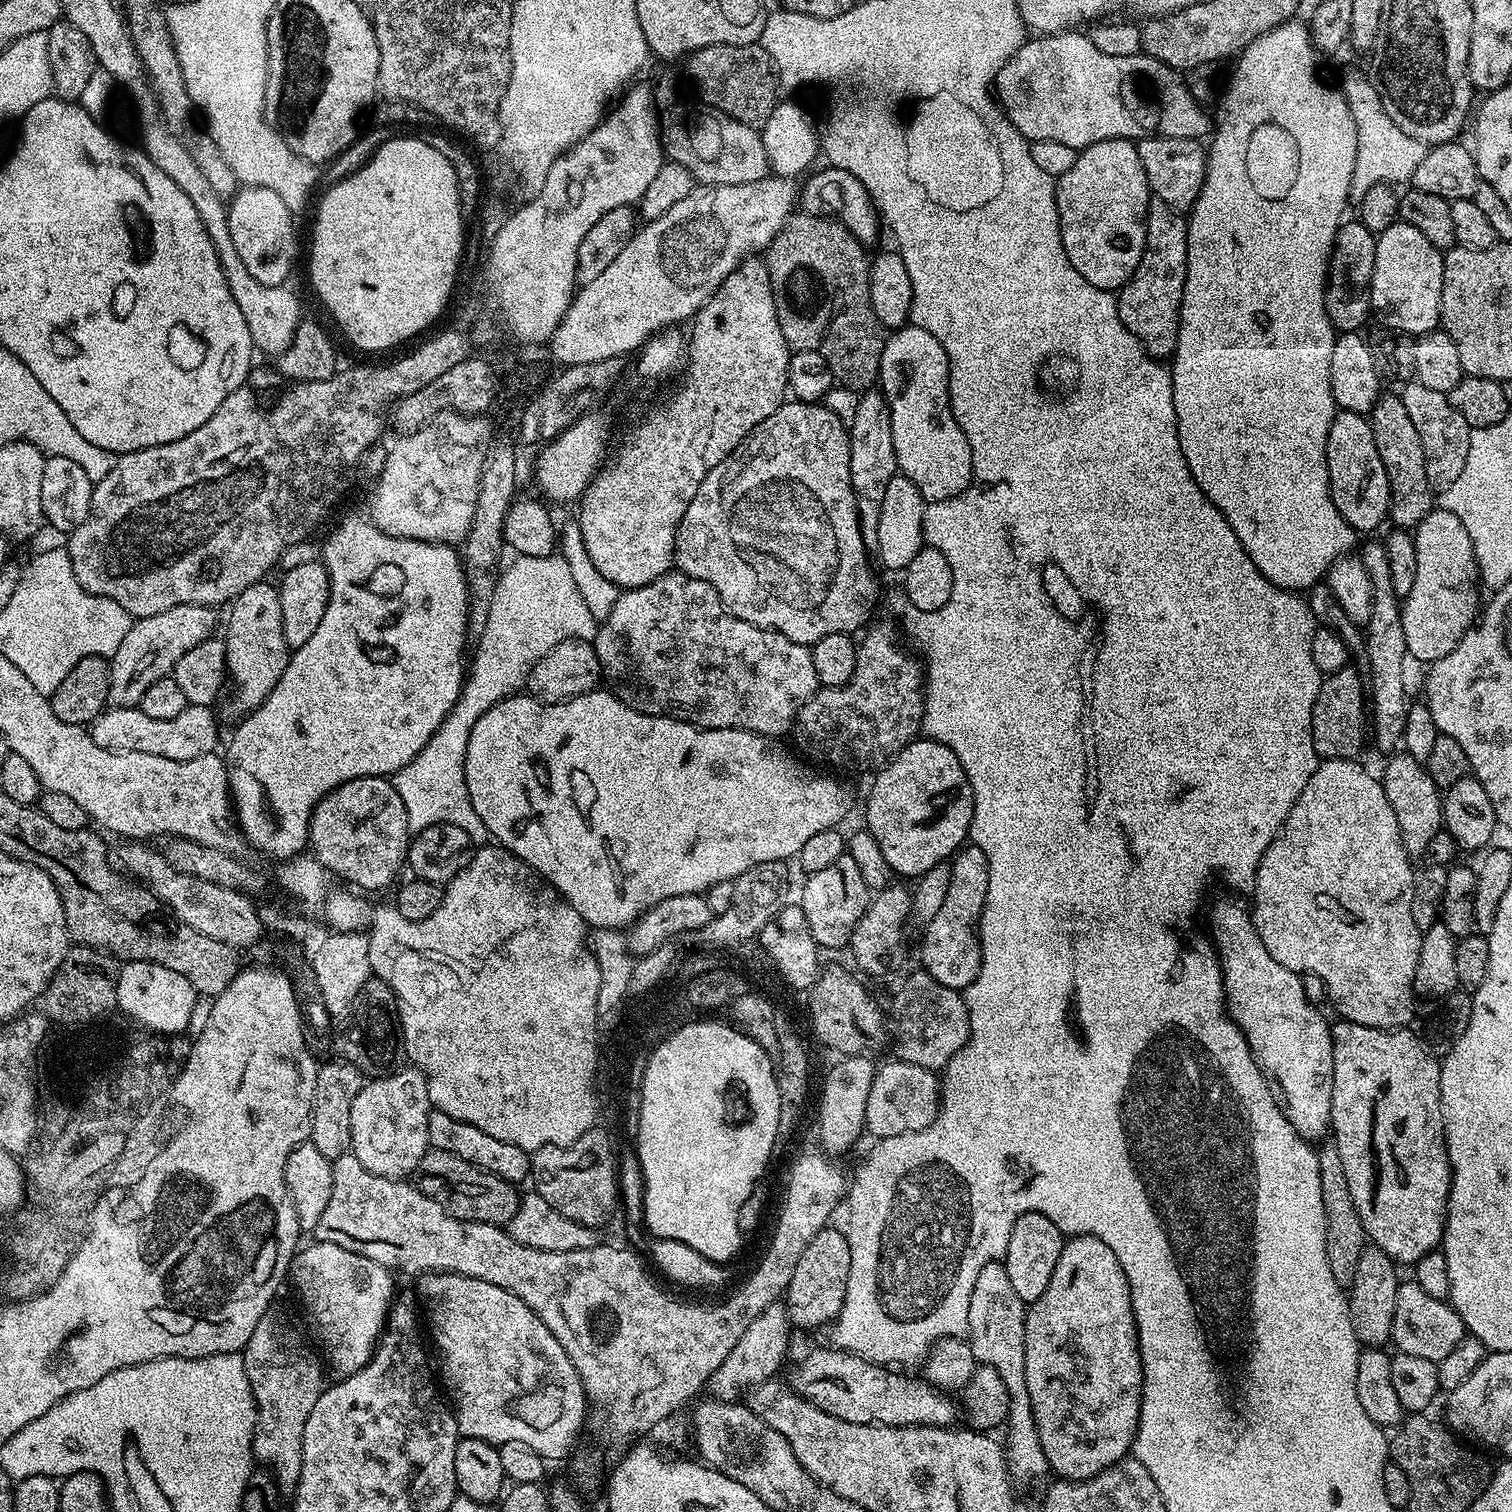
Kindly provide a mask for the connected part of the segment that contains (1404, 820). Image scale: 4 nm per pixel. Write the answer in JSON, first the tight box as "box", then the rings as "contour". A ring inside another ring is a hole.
{"box":[1382,751,1444,857],"contour":[[[1397,751],[1389,755],[1387,760],[1382,783],[1386,798],[1390,798],[1394,818],[1398,818],[1402,846],[1407,850],[1409,857],[1423,857],[1426,846],[1430,846],[1430,841],[1434,839],[1434,834],[1442,831],[1444,806],[1441,789],[1436,787],[1434,778],[1430,778],[1427,767],[1421,761],[1415,760],[1409,752]]]}

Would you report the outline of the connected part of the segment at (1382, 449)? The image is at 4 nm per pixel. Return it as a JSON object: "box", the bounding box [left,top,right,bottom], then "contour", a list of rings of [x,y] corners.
{"box":[1370,394,1434,530],"contour":[[[1382,394],[1378,397],[1370,413],[1370,423],[1374,430],[1374,446],[1378,446],[1378,458],[1382,458],[1382,466],[1386,466],[1386,478],[1390,482],[1388,511],[1391,523],[1396,523],[1393,525],[1400,530],[1415,530],[1434,509],[1434,489],[1426,478],[1426,454],[1422,450],[1422,438],[1418,438],[1418,430],[1410,413],[1396,394]]]}

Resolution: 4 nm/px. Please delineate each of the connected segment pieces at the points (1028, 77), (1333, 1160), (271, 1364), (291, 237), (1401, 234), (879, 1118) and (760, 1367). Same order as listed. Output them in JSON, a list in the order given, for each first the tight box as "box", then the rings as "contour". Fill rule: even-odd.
[{"box":[994,30,1210,150],"contour":[[[1069,30],[1055,34],[1040,34],[1035,38],[1025,39],[1024,45],[1003,64],[999,72],[995,73],[994,92],[998,97],[1000,107],[1004,110],[1005,116],[1007,116],[1010,123],[1022,133],[1025,140],[1029,142],[1061,143],[1075,150],[1081,150],[1089,147],[1092,143],[1102,142],[1104,139],[1132,140],[1134,136],[1134,134],[1132,134],[1132,99],[1134,99],[1135,96],[1140,99],[1140,104],[1144,107],[1145,114],[1148,115],[1142,117],[1140,120],[1141,126],[1146,130],[1145,133],[1155,133],[1157,136],[1169,136],[1170,138],[1186,138],[1187,140],[1200,140],[1201,138],[1207,137],[1210,132],[1209,113],[1207,116],[1207,114],[1200,109],[1200,107],[1202,107],[1201,101],[1195,100],[1187,83],[1185,83],[1181,77],[1179,80],[1176,76],[1179,75],[1177,75],[1173,69],[1167,68],[1165,64],[1161,63],[1160,60],[1154,59],[1153,56],[1137,54],[1128,57],[1110,57],[1107,54],[1099,52],[1098,48],[1092,44],[1089,35],[1086,35],[1084,32],[1080,33],[1080,30]]]},{"box":[1318,1142,1366,1286],"contour":[[[1328,1142],[1324,1146],[1318,1152],[1318,1178],[1322,1178],[1322,1206],[1326,1214],[1326,1262],[1330,1262],[1330,1274],[1334,1274],[1334,1282],[1350,1286],[1354,1282],[1354,1270],[1358,1270],[1358,1258],[1366,1247],[1366,1237],[1354,1206],[1354,1198],[1350,1198],[1342,1157],[1338,1155],[1335,1143]]]},{"box":[242,1310,326,1494],"contour":[[[270,1310],[258,1318],[258,1326],[254,1326],[254,1334],[250,1334],[250,1342],[246,1342],[242,1355],[256,1404],[252,1455],[272,1473],[281,1493],[291,1494],[296,1491],[298,1474],[302,1474],[302,1430],[306,1430],[306,1418],[310,1418],[314,1402],[318,1402],[324,1391],[326,1379],[321,1357],[314,1348],[312,1353],[299,1330],[276,1311]]]},{"box":[227,186,296,285],"contour":[[[244,186],[231,197],[227,209],[230,238],[234,238],[238,258],[246,262],[246,270],[250,270],[260,284],[283,285],[296,260],[296,224],[286,202],[269,188]]]},{"box":[1371,224,1444,338],"contour":[[[1391,224],[1376,237],[1376,253],[1371,285],[1371,307],[1396,334],[1419,338],[1437,331],[1442,302],[1444,252],[1431,244],[1413,225]]]},{"box":[865,1058,940,1138],"contour":[[[892,1058],[889,1064],[881,1063],[870,1086],[870,1098],[866,1098],[865,1129],[876,1138],[921,1132],[940,1114],[940,1086],[933,1069],[916,1066],[911,1059]]]},{"box":[706,1303,793,1402],"contour":[[[783,1303],[766,1306],[766,1310],[757,1314],[754,1322],[750,1322],[746,1334],[738,1338],[738,1346],[734,1346],[734,1350],[726,1354],[726,1362],[722,1362],[718,1370],[714,1370],[706,1385],[707,1391],[715,1399],[732,1402],[773,1379],[777,1375],[776,1371],[784,1364],[784,1355],[788,1352],[788,1335],[793,1335],[793,1332],[793,1326],[788,1321],[787,1307]]]}]

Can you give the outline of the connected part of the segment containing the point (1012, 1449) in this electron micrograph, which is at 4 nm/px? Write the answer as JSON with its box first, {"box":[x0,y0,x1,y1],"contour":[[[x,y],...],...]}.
{"box":[966,1260,1050,1485],"contour":[[[991,1260],[986,1266],[982,1266],[982,1274],[978,1274],[974,1281],[974,1291],[970,1293],[966,1336],[977,1365],[994,1366],[994,1370],[998,1370],[998,1378],[1006,1382],[1008,1441],[1005,1439],[1002,1447],[1008,1462],[1008,1475],[1017,1485],[1032,1484],[1050,1472],[1048,1459],[1038,1438],[1034,1410],[1030,1406],[1030,1394],[1026,1394],[1025,1311],[1026,1305],[1022,1298],[1018,1298],[1003,1263],[1000,1260]]]}

